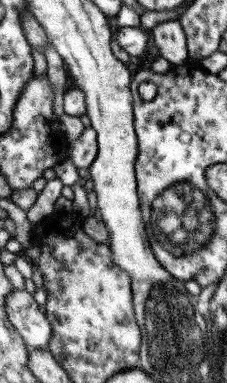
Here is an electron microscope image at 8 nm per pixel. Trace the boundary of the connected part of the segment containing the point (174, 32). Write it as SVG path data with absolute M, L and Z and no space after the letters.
M178 20L164 21L153 26L149 32L159 56L171 64L187 59L185 34Z

